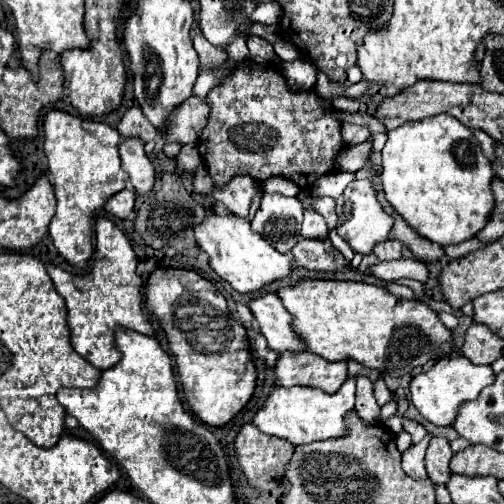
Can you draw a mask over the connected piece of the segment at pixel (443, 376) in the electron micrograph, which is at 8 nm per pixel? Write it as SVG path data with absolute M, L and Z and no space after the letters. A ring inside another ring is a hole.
M452 354L450 358L442 358L438 364L434 364L428 372L414 376L414 380L410 382L410 394L412 394L414 406L428 422L436 426L452 426L458 416L460 404L476 400L482 388L490 386L494 378L496 376L490 366L476 366L468 362L468 358Z

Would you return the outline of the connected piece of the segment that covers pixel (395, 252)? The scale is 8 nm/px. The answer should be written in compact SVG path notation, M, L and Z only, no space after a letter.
M386 240L374 248L378 260L398 260L402 258L402 244L396 240Z

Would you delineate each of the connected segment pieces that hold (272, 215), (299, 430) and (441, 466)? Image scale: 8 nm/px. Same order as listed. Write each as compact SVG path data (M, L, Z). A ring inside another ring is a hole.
M264 194L262 204L254 216L252 230L264 236L278 252L286 254L300 238L302 204L298 198L286 198L282 194Z
M348 378L342 384L342 388L332 396L326 392L320 392L316 388L306 388L306 386L294 386L294 388L274 386L264 408L254 414L252 424L258 430L262 430L264 434L284 438L284 440L292 442L294 446L310 444L316 440L342 438L348 434L346 416L354 410L354 384L356 384L356 380Z
M432 438L426 450L426 470L428 478L434 484L446 484L448 476L452 474L450 470L450 458L452 458L452 448L446 438Z

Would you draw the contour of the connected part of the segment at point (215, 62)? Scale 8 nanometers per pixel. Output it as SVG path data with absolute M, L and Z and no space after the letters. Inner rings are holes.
M196 34L194 36L194 48L200 56L200 64L210 68L210 66L220 66L228 60L228 56L224 56L224 52L220 52L220 48L208 44L208 40L204 40L202 34Z

